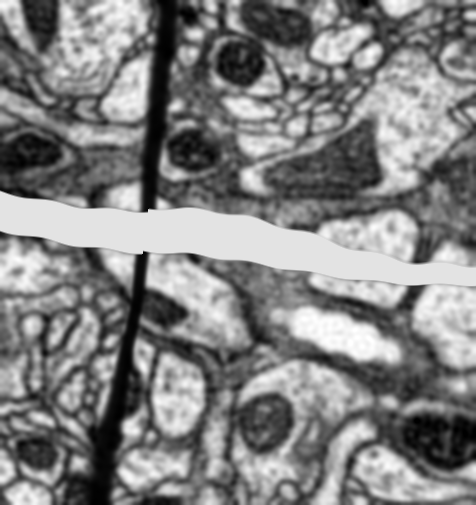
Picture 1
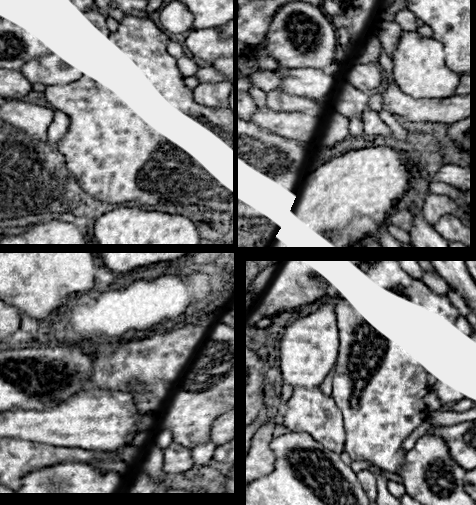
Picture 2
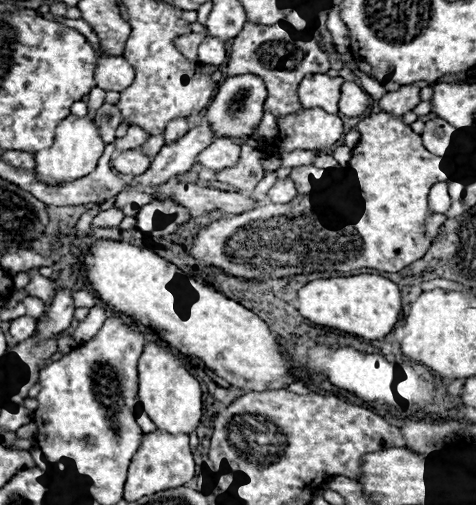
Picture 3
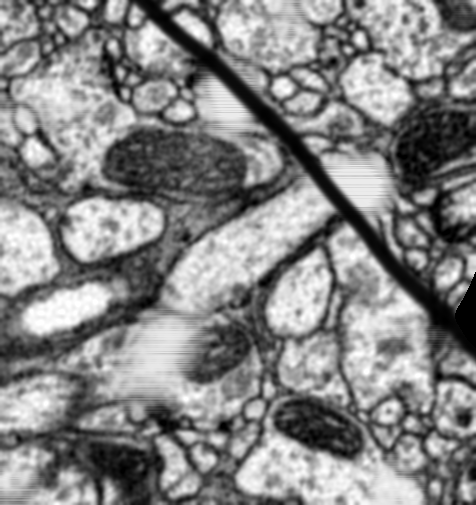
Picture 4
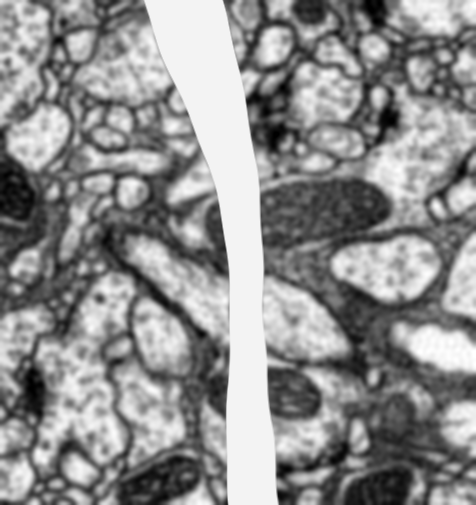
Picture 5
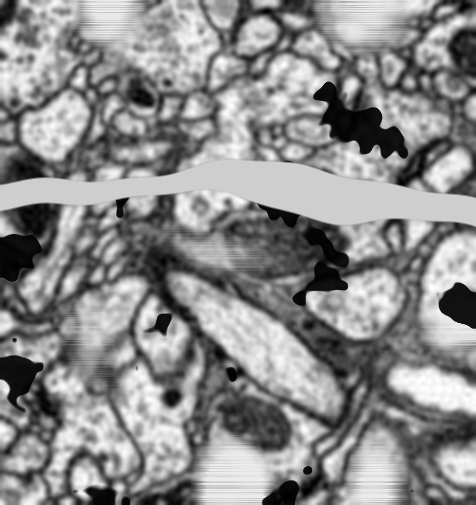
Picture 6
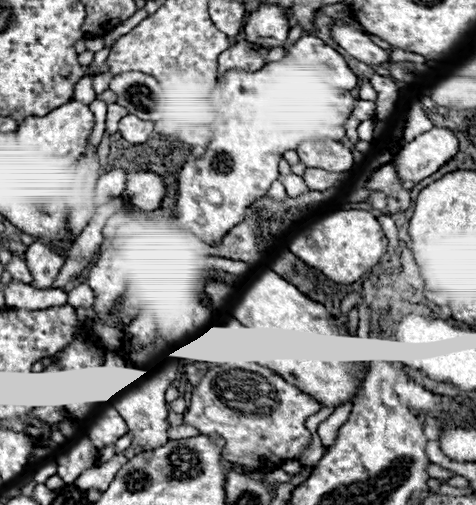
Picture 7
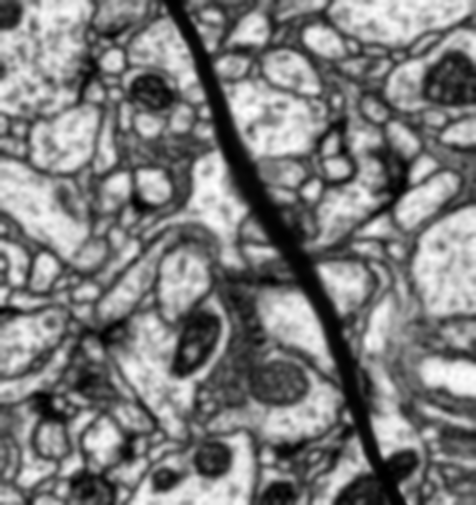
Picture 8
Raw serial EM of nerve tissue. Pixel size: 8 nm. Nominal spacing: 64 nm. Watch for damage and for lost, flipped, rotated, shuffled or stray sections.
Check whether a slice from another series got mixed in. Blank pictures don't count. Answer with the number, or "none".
none

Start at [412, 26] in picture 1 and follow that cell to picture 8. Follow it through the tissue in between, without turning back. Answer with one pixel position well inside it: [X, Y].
[374, 109]

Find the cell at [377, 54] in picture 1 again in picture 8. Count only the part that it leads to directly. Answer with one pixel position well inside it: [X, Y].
[320, 37]

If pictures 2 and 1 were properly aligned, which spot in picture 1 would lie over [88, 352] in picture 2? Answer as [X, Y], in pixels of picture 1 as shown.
[412, 404]

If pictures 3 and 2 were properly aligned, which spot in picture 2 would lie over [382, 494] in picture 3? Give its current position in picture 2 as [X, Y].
[94, 434]

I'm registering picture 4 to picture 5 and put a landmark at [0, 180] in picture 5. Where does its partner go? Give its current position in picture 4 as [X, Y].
[429, 137]

